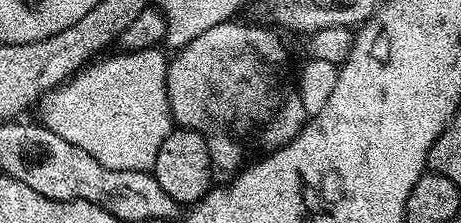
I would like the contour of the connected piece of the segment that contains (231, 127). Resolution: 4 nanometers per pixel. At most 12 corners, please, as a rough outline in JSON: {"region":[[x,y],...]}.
{"region":[[231,19],[167,67],[173,120],[243,164],[308,120],[285,43]]}

